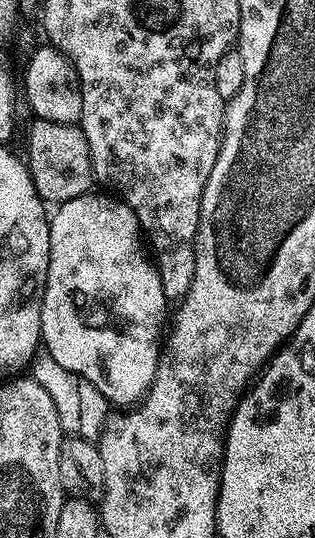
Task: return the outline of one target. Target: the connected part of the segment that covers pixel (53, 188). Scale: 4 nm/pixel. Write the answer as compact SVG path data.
M35 120L32 125L32 128L27 132L25 163L31 170L31 181L39 197L48 205L58 206L92 191L95 171L91 168L89 142L85 142L83 129L78 124L62 124L61 122L49 122L48 120Z

